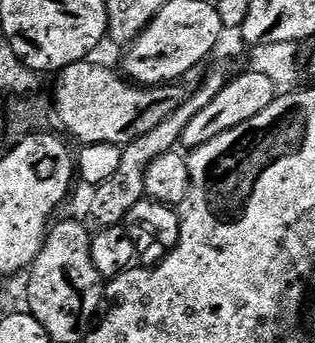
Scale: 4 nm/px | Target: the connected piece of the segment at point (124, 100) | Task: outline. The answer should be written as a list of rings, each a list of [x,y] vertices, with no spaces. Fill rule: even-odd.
[[[83,60],[65,66],[57,75],[58,87],[52,93],[52,102],[56,107],[56,118],[62,121],[65,133],[71,139],[79,138],[79,143],[87,146],[96,144],[112,144],[125,148],[132,140],[140,140],[144,132],[152,132],[156,124],[164,124],[164,120],[172,117],[185,102],[190,99],[191,87],[186,84],[167,84],[165,86],[140,86],[127,80],[121,73],[109,70],[106,66],[97,66],[94,60]]]

